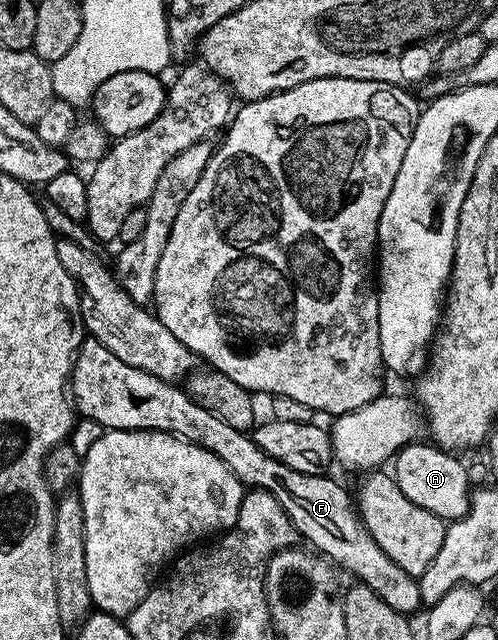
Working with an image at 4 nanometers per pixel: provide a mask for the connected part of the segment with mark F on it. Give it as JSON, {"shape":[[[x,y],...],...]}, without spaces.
{"shape":[[[88,335],[80,344],[80,350],[76,352],[76,359],[72,362],[70,400],[75,412],[81,418],[89,417],[90,420],[97,421],[101,425],[99,427],[101,430],[150,429],[154,433],[173,433],[176,437],[192,441],[206,451],[218,455],[218,459],[222,459],[222,463],[226,463],[226,467],[230,467],[230,471],[234,471],[234,475],[240,480],[241,485],[270,491],[270,495],[274,495],[274,499],[278,499],[278,503],[282,503],[282,511],[286,511],[297,534],[303,540],[305,537],[309,541],[307,544],[317,554],[323,555],[329,562],[339,566],[341,570],[343,570],[342,568],[349,569],[356,576],[353,578],[359,584],[372,588],[382,600],[390,603],[390,607],[394,607],[394,611],[412,615],[416,608],[421,608],[419,580],[413,574],[402,571],[402,567],[398,567],[398,563],[394,563],[394,559],[390,559],[390,555],[386,555],[386,551],[382,551],[382,547],[376,545],[375,539],[368,534],[368,530],[361,522],[357,506],[354,504],[353,494],[351,497],[332,478],[332,475],[323,477],[306,475],[278,463],[278,459],[266,455],[266,451],[259,449],[245,430],[230,427],[226,423],[222,423],[222,419],[218,419],[218,415],[210,415],[210,411],[198,407],[198,403],[194,403],[194,399],[188,396],[179,384],[158,379],[138,367],[130,367],[130,363],[122,363],[122,359],[118,359],[118,355],[114,355],[114,351],[110,351],[101,341]]]}

